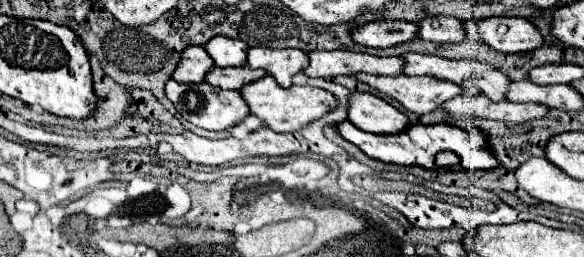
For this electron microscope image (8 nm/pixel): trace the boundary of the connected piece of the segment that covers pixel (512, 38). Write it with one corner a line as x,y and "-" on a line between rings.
485,18
477,22
475,34
481,42
505,54
529,52
537,46
543,46
541,32
525,18

